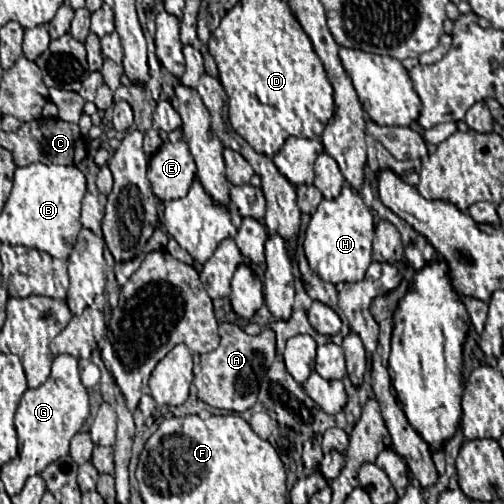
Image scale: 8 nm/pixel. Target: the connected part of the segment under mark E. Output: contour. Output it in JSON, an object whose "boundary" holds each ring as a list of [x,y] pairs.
{"boundary":[[[183,140],[165,142],[151,156],[147,176],[151,180],[153,194],[159,200],[169,202],[183,198],[195,178],[195,162],[187,144]]]}

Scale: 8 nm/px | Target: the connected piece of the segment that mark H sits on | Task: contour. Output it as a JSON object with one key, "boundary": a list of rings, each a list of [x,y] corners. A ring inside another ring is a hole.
{"boundary":[[[349,184],[343,186],[339,198],[323,200],[311,214],[309,226],[305,230],[303,250],[311,270],[331,284],[339,282],[359,282],[371,264],[371,242],[373,242],[373,214],[365,206],[361,194]]]}

